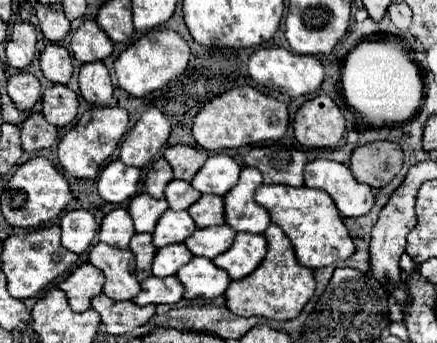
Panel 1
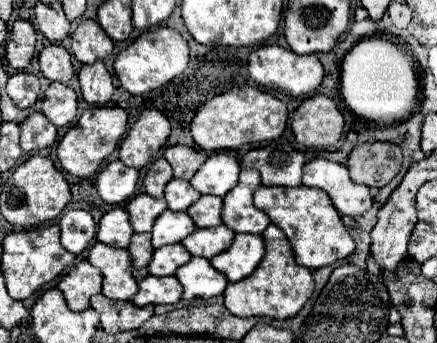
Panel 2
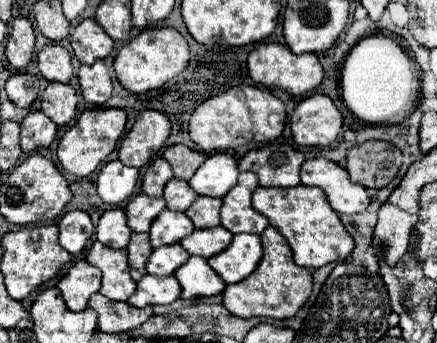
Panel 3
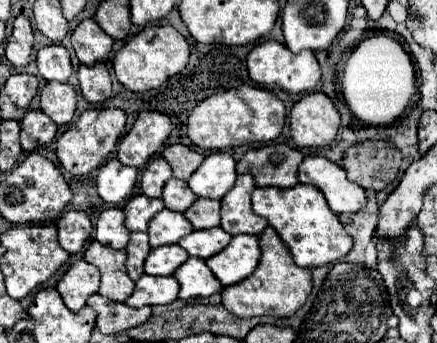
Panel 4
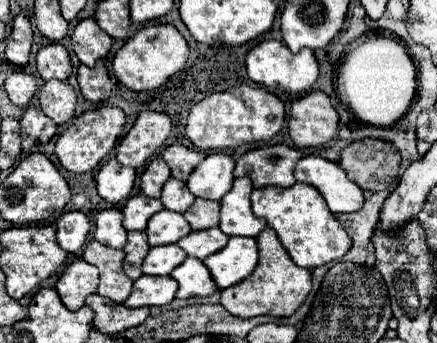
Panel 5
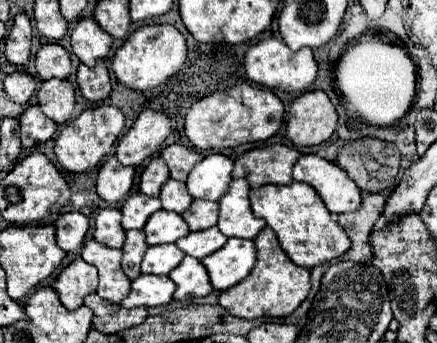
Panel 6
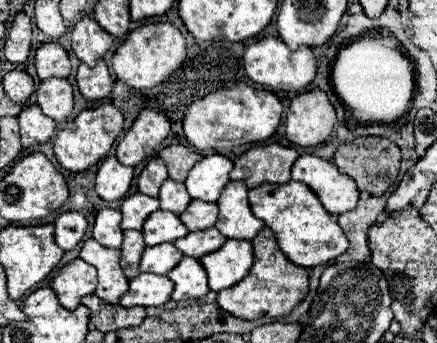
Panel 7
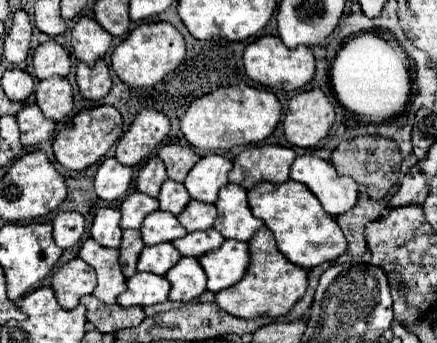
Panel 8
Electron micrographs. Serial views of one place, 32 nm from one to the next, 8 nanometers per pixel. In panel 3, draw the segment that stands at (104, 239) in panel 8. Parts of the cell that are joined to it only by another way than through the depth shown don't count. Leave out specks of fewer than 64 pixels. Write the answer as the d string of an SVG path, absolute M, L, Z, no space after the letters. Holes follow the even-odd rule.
M122 208L106 210L96 226L96 240L110 248L126 248L132 230L126 224L126 214Z

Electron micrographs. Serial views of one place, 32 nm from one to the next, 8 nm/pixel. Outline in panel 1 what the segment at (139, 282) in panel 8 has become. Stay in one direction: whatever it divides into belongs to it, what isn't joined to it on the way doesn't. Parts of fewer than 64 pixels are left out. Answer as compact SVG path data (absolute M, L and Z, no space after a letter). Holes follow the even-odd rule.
M148 276L142 284L140 294L132 300L138 306L146 304L176 304L184 296L184 286L176 276L166 276L166 278L156 278Z

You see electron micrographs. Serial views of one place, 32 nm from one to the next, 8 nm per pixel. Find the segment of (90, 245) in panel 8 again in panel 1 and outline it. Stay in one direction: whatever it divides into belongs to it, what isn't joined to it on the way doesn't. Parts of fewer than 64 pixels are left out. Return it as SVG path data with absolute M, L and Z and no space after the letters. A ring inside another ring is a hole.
M98 242L90 250L88 262L104 272L104 294L108 298L132 300L138 294L140 282L132 276L132 254L128 250L118 250L104 242Z

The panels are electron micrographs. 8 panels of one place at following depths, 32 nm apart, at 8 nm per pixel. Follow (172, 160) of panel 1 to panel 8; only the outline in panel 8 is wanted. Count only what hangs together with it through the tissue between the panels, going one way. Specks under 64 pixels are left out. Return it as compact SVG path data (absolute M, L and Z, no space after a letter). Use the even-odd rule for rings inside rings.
M178 144L162 146L158 150L158 156L162 158L162 162L166 166L168 178L174 180L174 182L182 182L186 178L188 170L200 160L200 154L198 152L194 152L192 148L178 146Z

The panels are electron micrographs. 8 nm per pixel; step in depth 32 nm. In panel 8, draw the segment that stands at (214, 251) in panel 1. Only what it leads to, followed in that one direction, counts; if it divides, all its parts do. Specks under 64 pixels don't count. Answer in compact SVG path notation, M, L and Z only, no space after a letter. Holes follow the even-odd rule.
M214 228L202 230L202 232L190 232L184 238L172 240L172 246L182 254L182 256L192 256L192 258L200 258L206 252L216 250L220 244L224 242L224 238L220 236L220 232L216 232Z

